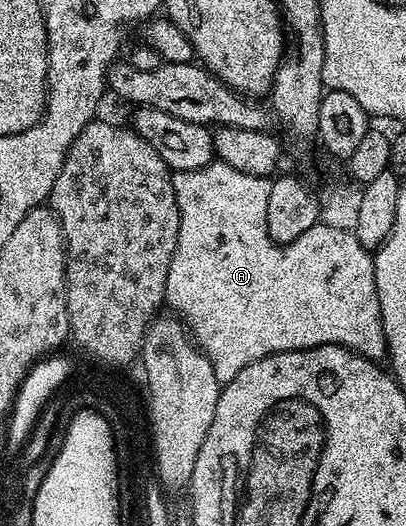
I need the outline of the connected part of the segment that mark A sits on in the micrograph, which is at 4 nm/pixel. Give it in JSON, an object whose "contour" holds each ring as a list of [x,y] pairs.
{"contour":[[[216,159],[195,171],[177,171],[173,173],[173,186],[179,203],[179,243],[175,247],[175,255],[171,259],[171,267],[167,271],[167,287],[165,288],[165,301],[170,305],[172,312],[184,321],[185,328],[189,330],[196,346],[215,367],[215,379],[224,387],[243,371],[243,367],[251,367],[259,359],[272,353],[286,353],[296,349],[314,349],[320,345],[342,345],[344,349],[351,349],[361,357],[381,359],[386,356],[385,332],[381,326],[381,312],[379,311],[379,295],[375,287],[375,267],[373,266],[373,253],[359,243],[354,230],[339,230],[319,223],[299,239],[286,245],[276,245],[267,231],[267,199],[271,195],[271,180],[259,175],[243,175],[243,171],[235,171],[235,167],[227,167]]]}

